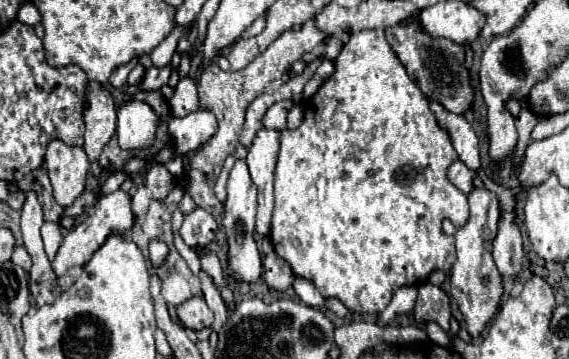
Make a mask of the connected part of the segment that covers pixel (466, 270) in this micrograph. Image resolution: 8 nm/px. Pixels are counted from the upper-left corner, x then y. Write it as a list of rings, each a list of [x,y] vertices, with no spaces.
[[[473,189],[469,195],[469,207],[471,217],[465,227],[455,231],[457,241],[457,261],[451,267],[449,275],[449,293],[457,301],[459,311],[465,319],[467,331],[473,339],[479,339],[487,323],[495,317],[501,297],[503,297],[503,279],[497,271],[497,265],[491,257],[491,241],[497,235],[497,223],[499,223],[499,199],[491,191],[477,191]]]

